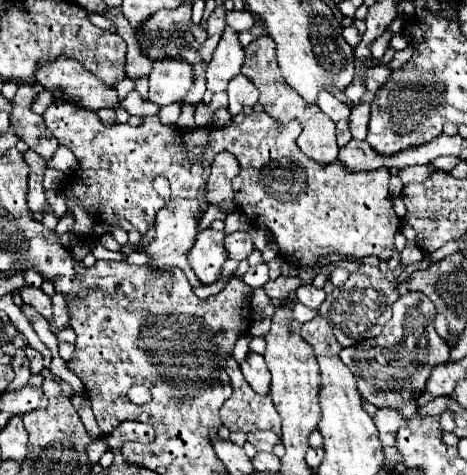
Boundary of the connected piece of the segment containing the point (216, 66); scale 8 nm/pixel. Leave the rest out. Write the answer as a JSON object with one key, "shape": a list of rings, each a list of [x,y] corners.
{"shape":[[[227,26],[207,66],[207,90],[223,92],[229,80],[241,72],[243,62],[245,62],[245,52],[237,40],[237,32]]]}

